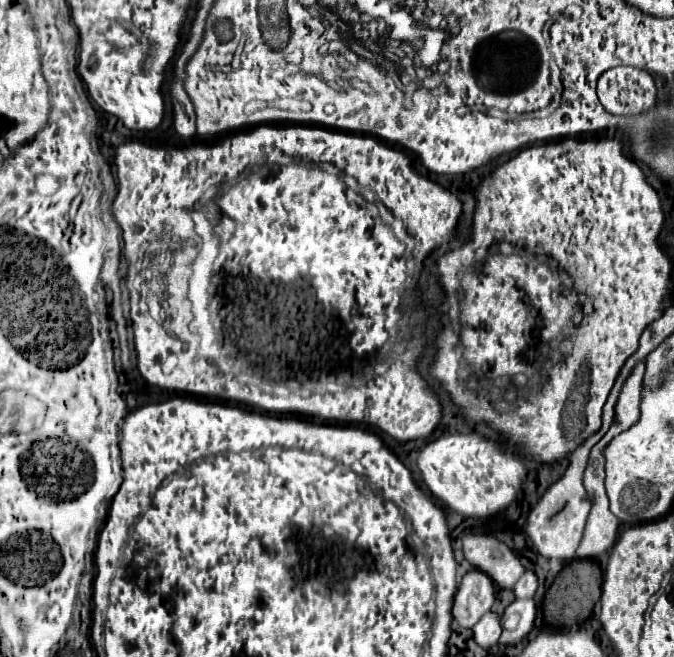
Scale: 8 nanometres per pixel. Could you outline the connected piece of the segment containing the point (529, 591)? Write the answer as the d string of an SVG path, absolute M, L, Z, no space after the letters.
M527 570L521 576L521 580L515 584L515 590L513 592L515 592L517 598L533 598L535 590L537 590L537 576L531 570Z

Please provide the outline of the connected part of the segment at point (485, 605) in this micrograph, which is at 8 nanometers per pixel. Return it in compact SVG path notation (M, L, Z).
M471 570L463 576L453 602L453 618L463 628L473 628L495 602L493 582L487 574Z

